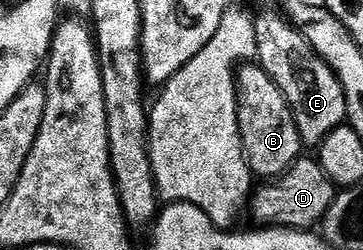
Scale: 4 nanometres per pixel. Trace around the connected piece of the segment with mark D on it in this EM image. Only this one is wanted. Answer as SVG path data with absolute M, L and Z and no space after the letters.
M303 156L282 175L262 184L253 191L248 210L254 213L255 223L266 228L289 228L310 230L325 218L328 208L336 197L336 187L322 170L322 165L313 157Z

